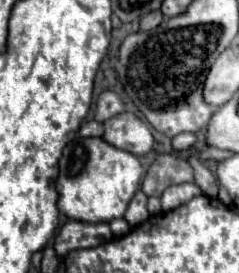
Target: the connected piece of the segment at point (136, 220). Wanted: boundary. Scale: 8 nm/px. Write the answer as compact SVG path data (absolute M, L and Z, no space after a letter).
M138 190L134 194L134 198L132 198L132 202L130 202L130 206L128 206L126 214L124 214L124 218L128 220L130 226L138 226L138 224L142 224L142 222L146 222L150 218L150 214L146 210L146 200L148 198L146 198L146 194L142 190Z

